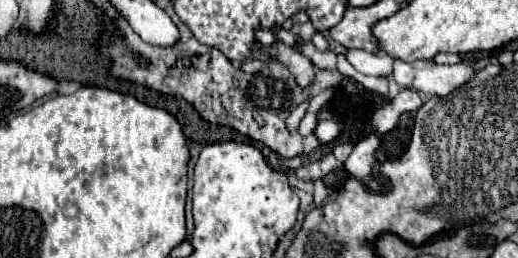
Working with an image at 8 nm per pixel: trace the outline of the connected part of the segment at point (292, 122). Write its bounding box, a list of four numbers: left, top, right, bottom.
[286,100,308,134]

